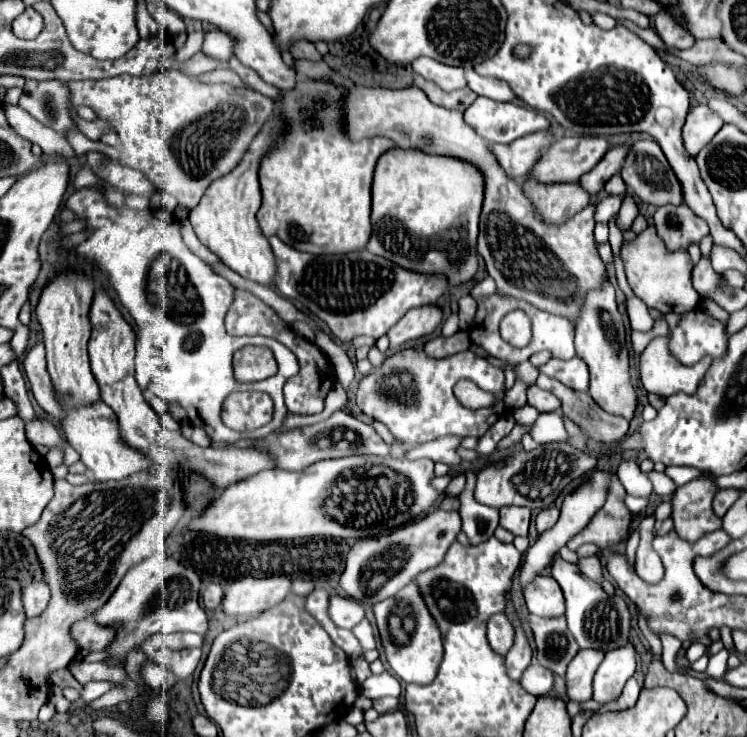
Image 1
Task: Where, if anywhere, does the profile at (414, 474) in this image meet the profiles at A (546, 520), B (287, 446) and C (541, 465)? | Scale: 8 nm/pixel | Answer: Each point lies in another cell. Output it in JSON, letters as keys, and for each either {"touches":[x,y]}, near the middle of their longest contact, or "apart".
{"A":"apart","B":{"touches":[331,458]},"C":"apart"}

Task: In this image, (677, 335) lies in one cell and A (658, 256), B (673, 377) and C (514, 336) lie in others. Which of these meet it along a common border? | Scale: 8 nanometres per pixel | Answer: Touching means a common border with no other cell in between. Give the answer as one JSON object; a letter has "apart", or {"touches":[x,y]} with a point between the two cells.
{"A":{"touches":[690,310]},"B":{"touches":[678,360]},"C":"apart"}

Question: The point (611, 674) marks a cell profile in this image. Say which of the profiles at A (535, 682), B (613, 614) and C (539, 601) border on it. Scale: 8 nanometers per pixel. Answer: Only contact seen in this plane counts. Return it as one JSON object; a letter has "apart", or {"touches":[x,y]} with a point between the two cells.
{"A":"apart","B":{"touches":[617,648]},"C":"apart"}

